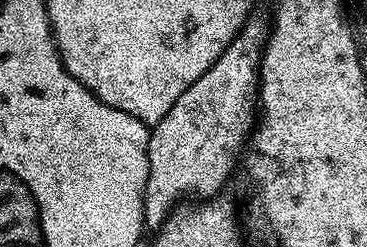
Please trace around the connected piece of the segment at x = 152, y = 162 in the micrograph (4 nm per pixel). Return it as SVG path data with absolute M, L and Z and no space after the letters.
M250 17L249 21L245 23L245 27L235 36L235 40L231 40L231 44L225 49L223 56L219 56L219 60L215 64L211 64L211 68L207 68L207 72L203 72L203 76L199 76L199 80L195 80L195 84L191 84L191 88L187 88L187 92L183 92L183 96L179 96L179 100L175 100L175 104L171 104L171 112L167 112L167 116L163 116L163 120L159 120L151 127L149 131L149 143L147 144L147 164L149 165L149 171L147 172L147 188L145 189L145 203L143 204L146 231L159 231L169 221L170 214L177 209L179 204L184 203L186 200L208 200L222 193L221 185L229 178L229 169L233 166L233 157L237 153L239 153L238 155L242 153L243 147L246 145L247 139L250 137L255 125L255 99L259 94L261 55L265 52L265 39L267 37L266 19L264 22L263 19L257 17Z

